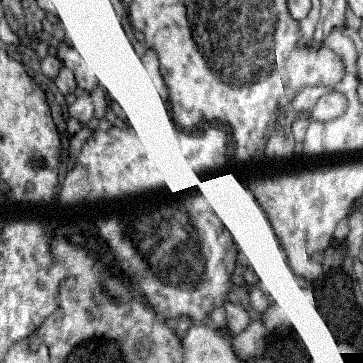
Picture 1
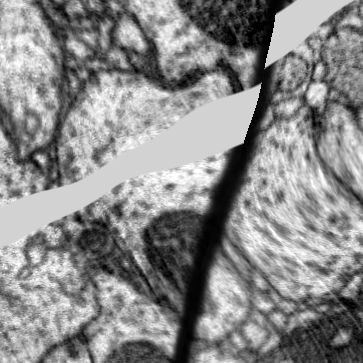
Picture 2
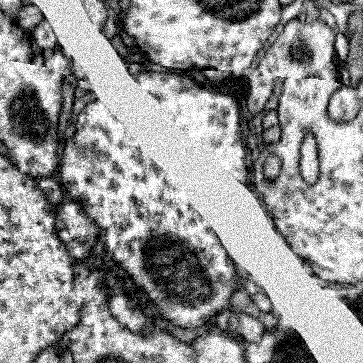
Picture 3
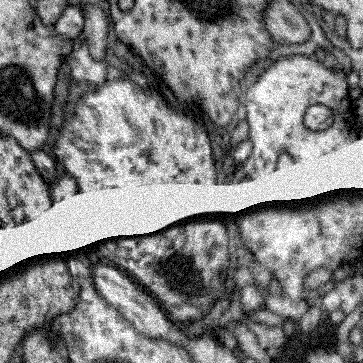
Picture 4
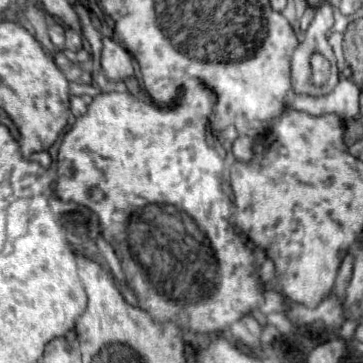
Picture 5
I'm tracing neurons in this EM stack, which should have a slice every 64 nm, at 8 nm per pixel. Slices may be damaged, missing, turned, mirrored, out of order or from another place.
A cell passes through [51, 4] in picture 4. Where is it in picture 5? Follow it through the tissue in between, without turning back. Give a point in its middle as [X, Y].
[57, 33]

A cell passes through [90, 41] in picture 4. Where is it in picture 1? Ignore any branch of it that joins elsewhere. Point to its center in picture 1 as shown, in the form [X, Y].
[87, 75]

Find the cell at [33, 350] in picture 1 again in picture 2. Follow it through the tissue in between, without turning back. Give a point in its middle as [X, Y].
[69, 362]

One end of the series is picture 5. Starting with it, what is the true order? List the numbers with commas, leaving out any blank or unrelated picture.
5, 2, 1, 3, 4

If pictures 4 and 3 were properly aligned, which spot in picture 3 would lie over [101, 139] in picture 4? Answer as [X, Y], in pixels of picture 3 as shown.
[98, 148]

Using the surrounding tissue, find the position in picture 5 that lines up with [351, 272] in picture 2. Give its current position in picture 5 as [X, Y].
[349, 245]

